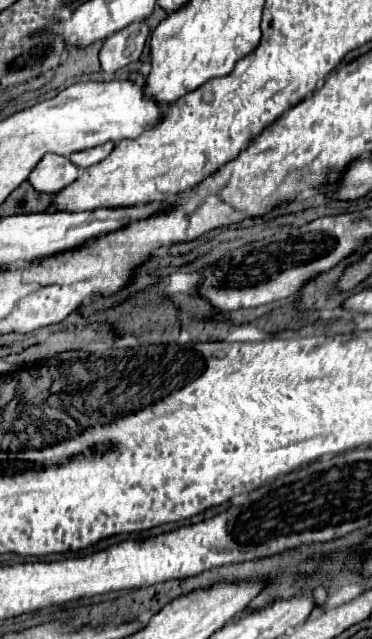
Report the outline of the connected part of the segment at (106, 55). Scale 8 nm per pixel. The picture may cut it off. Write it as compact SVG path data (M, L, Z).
M133 22L131 26L107 38L99 52L103 72L113 74L127 64L137 62L143 52L147 36L149 36L149 26L145 22Z

